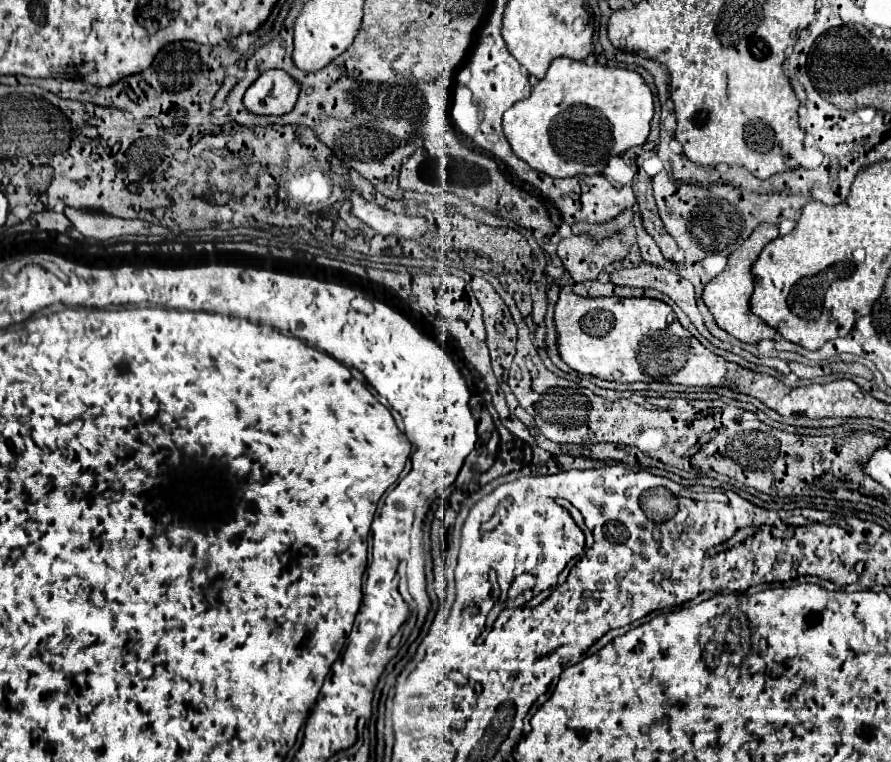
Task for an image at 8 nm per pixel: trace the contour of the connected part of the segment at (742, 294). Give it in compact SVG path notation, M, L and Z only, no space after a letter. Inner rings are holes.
M772 223L758 225L754 229L754 233L734 253L730 253L726 269L718 277L714 277L702 293L702 301L708 305L716 323L724 331L738 337L744 343L760 343L762 339L772 339L776 335L776 329L772 329L770 325L760 321L760 317L756 317L750 311L750 297L752 297L752 291L754 291L754 277L752 277L750 269L752 269L754 261L758 259L758 253L764 249L764 245L770 243L772 239L776 239L776 237L778 237L778 227L776 225L772 225Z

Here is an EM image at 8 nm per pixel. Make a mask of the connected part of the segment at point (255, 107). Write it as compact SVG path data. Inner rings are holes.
M268 69L262 73L244 95L244 105L248 111L258 115L284 115L288 113L300 93L300 83L288 77L284 71Z

